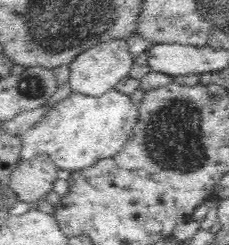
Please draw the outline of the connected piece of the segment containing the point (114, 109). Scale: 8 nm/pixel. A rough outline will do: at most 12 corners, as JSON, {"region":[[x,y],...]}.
{"region":[[73,92],[20,138],[75,172],[122,151],[138,104]]}

